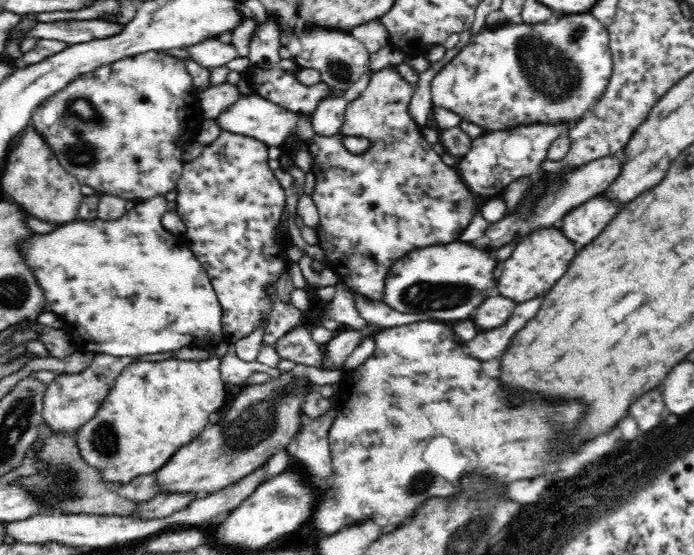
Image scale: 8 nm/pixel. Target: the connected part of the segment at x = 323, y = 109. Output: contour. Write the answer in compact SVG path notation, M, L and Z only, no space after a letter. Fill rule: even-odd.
M331 88L329 96L318 102L312 114L315 134L320 136L337 134L342 129L347 104L344 92L338 93Z

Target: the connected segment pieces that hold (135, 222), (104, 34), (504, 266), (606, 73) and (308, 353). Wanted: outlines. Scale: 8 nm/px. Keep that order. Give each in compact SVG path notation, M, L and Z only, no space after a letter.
M156 196L151 200L144 202L136 202L135 207L126 212L124 216L118 220L105 221L102 219L94 220L72 220L60 228L50 232L50 234L32 234L28 238L24 238L20 245L20 251L24 253L24 262L28 269L34 271L38 285L44 291L44 298L51 310L61 319L63 326L68 331L68 334L73 339L73 344L79 352L90 353L108 353L112 356L142 356L142 354L160 354L160 352L172 352L184 346L190 348L209 349L219 345L221 342L228 342L229 336L224 333L222 328L223 310L219 303L214 287L210 282L210 277L206 270L196 260L194 253L191 252L188 242L183 238L183 235L171 233L164 228L161 223L164 220L167 210L167 201L164 197Z
M100 19L89 20L59 20L53 22L38 22L26 36L38 39L61 40L69 45L110 38L122 30L122 25L102 21Z
M554 225L528 233L515 245L510 257L500 262L496 282L499 294L516 304L532 300L534 296L550 290L556 280L560 280L576 252L578 250L574 248L574 243L562 233L562 229Z
M591 12L563 15L554 24L499 23L473 34L468 44L449 55L445 66L433 75L432 100L434 105L456 112L462 121L480 125L484 134L537 123L573 125L608 88L612 64L608 29Z
M303 323L294 327L284 337L276 340L274 348L281 359L285 358L306 366L323 367L324 346L313 339L308 324Z

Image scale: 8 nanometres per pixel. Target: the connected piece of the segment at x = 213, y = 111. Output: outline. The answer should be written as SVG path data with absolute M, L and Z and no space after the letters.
M220 84L201 90L199 94L200 112L203 119L218 119L221 112L230 108L234 102L241 98L241 92L237 85Z

